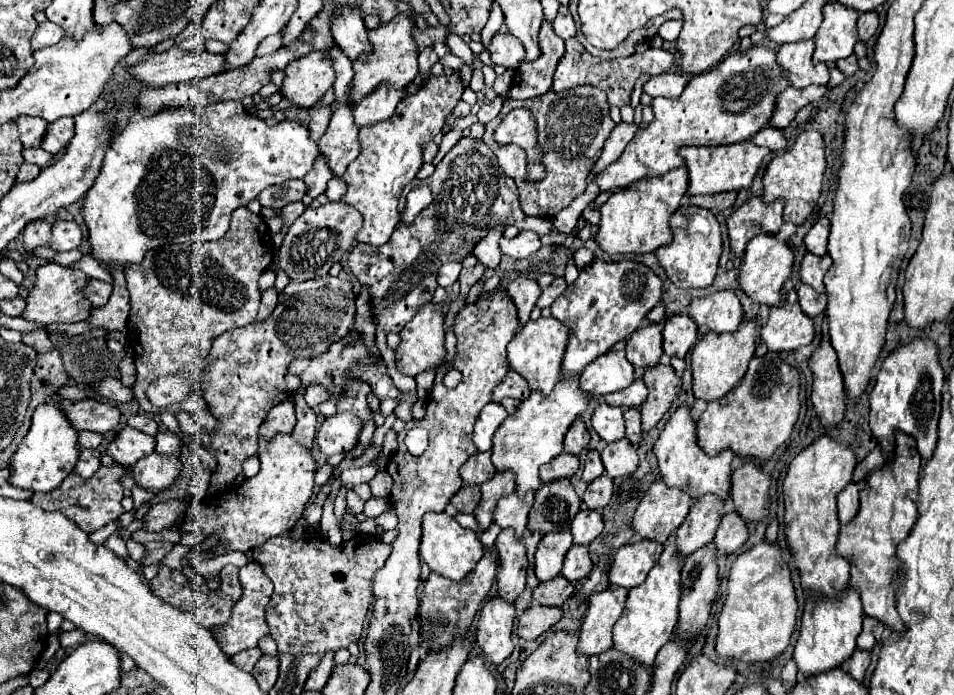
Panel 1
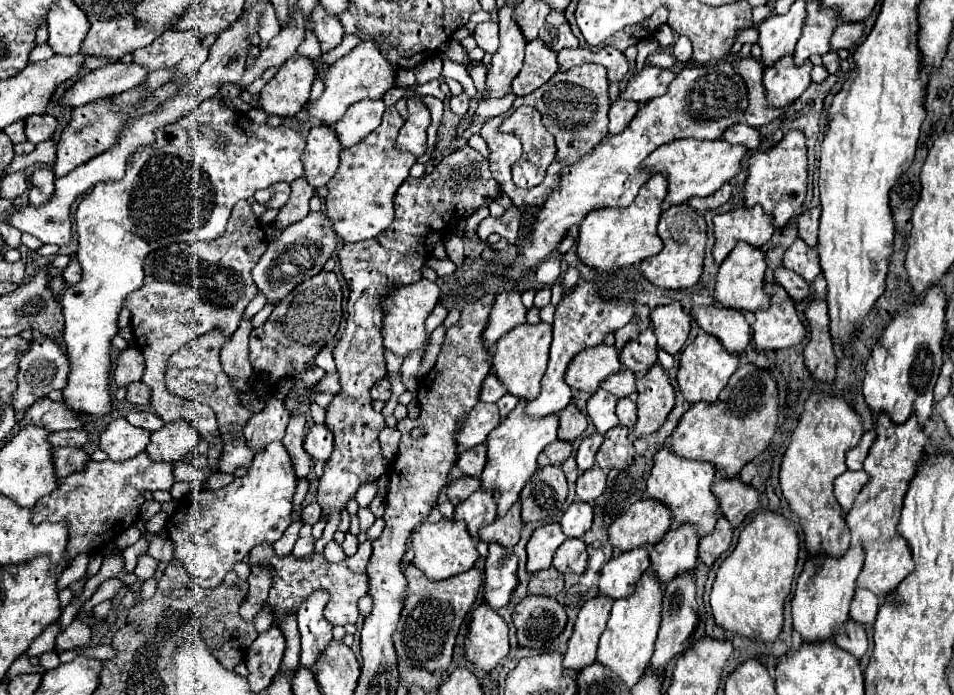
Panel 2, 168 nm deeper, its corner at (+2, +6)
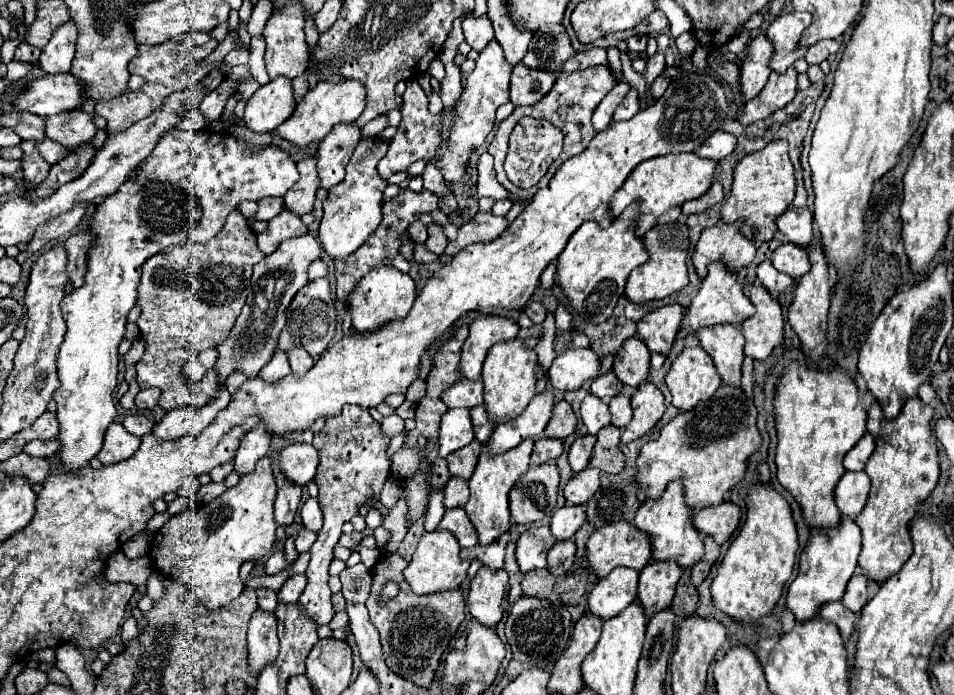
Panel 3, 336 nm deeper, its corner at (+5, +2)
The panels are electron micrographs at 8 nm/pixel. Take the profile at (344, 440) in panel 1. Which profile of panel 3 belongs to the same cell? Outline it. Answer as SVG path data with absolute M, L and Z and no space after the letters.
M295 442L279 452L279 468L283 476L297 486L309 484L317 472L317 466L319 454L315 452L313 444Z

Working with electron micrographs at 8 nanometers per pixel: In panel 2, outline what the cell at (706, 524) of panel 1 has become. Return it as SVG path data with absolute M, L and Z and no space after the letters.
M682 524L670 528L666 536L650 552L652 570L662 584L678 576L684 570L692 570L698 558L698 534L694 524Z

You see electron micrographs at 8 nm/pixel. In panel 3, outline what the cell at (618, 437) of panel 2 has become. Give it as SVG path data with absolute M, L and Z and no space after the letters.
M613 424L601 428L597 432L597 442L595 442L589 464L593 468L599 468L601 472L619 474L625 466L625 456L619 450L619 438L621 438L621 432Z

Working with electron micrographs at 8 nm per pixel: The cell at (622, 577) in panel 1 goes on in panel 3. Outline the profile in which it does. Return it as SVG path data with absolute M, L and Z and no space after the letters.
M615 568L607 580L599 580L589 594L589 612L601 620L609 620L637 600L639 574L631 568Z

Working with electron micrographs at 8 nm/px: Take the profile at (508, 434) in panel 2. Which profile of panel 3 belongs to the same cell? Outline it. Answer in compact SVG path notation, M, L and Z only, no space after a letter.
M523 440L523 444L519 444L511 452L505 452L503 456L489 456L487 450L483 448L481 458L477 462L477 468L475 468L473 476L469 478L471 498L469 498L469 502L465 506L465 512L467 512L469 520L473 522L477 534L479 534L479 544L481 546L491 544L503 532L509 530L509 504L507 504L507 496L509 496L509 490L513 488L513 484L519 480L519 476L523 472L527 472L529 464L531 464L529 462L531 460L531 450L533 450L533 440Z

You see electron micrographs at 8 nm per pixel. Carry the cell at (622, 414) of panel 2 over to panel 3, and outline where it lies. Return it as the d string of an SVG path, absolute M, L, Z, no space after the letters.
M621 392L619 396L611 398L609 402L609 410L611 410L611 424L615 424L619 430L623 430L629 420L631 420L631 404L629 404L629 396L625 392Z

